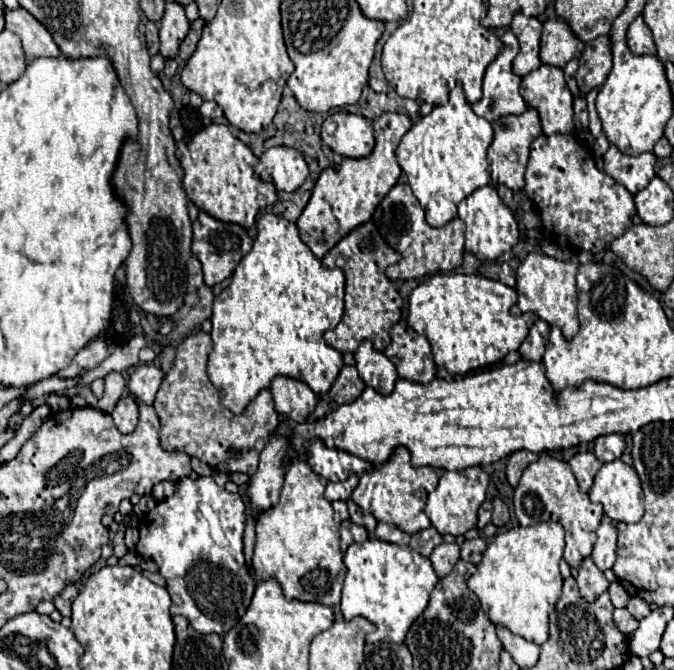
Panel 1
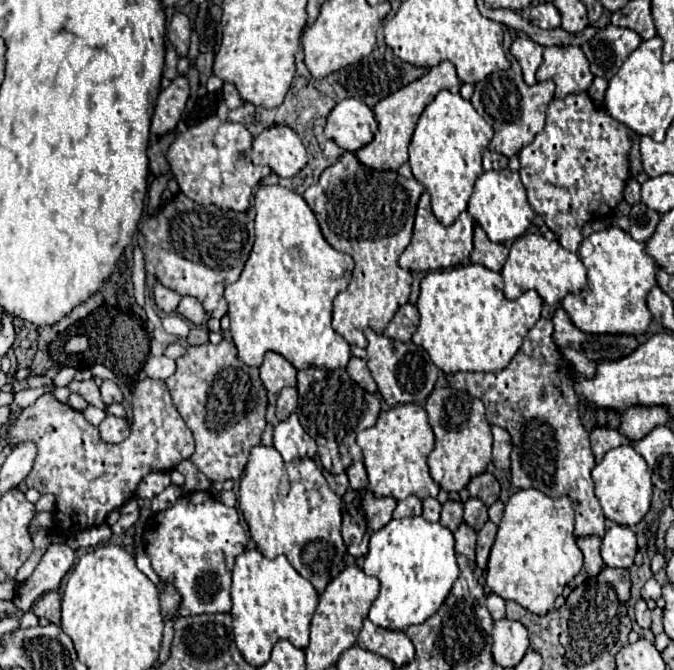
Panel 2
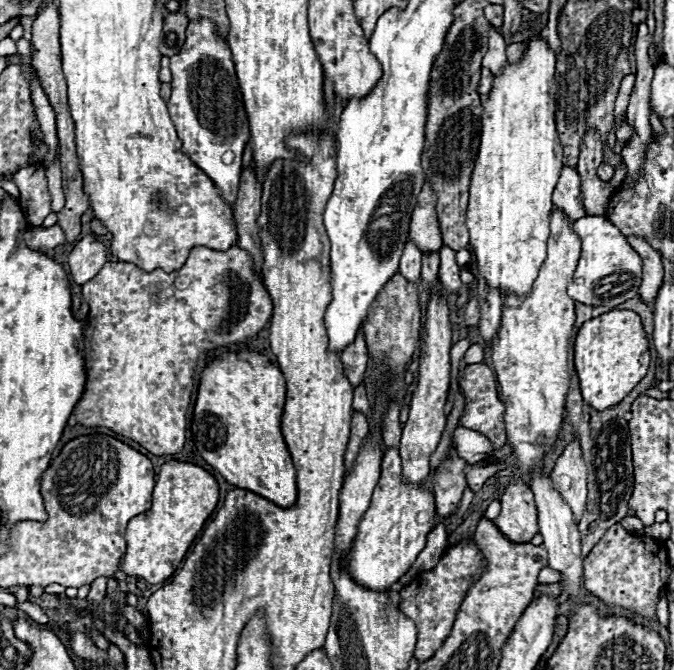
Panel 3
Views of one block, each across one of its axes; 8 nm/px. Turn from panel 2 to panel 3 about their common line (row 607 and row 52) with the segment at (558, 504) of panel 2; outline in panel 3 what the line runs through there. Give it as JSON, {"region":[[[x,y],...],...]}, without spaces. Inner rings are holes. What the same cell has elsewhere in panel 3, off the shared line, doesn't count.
{"region":[[[538,34],[530,36],[522,60],[516,64],[506,64],[494,76],[488,100],[482,102],[482,134],[468,186],[470,204],[466,210],[466,226],[470,232],[470,246],[478,258],[480,276],[488,282],[488,286],[496,286],[504,294],[528,294],[546,258],[550,212],[554,208],[552,192],[562,170],[562,144],[558,140],[554,112],[550,108],[550,86],[556,72],[554,64],[554,50],[548,46],[546,38]]]}

